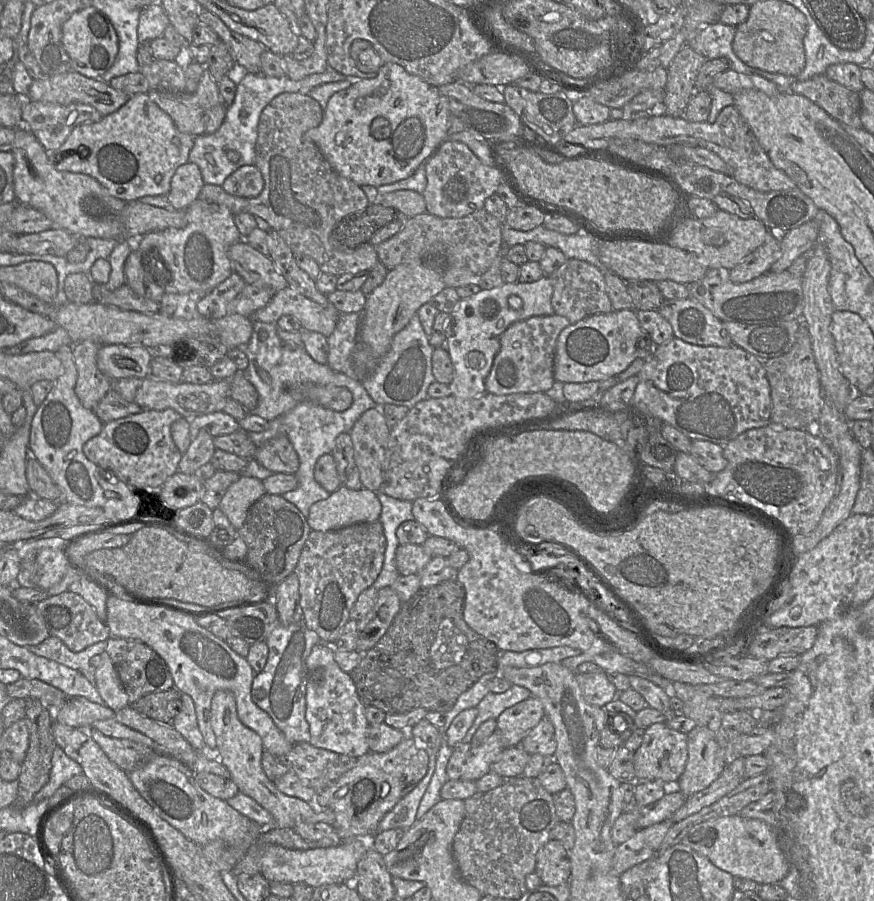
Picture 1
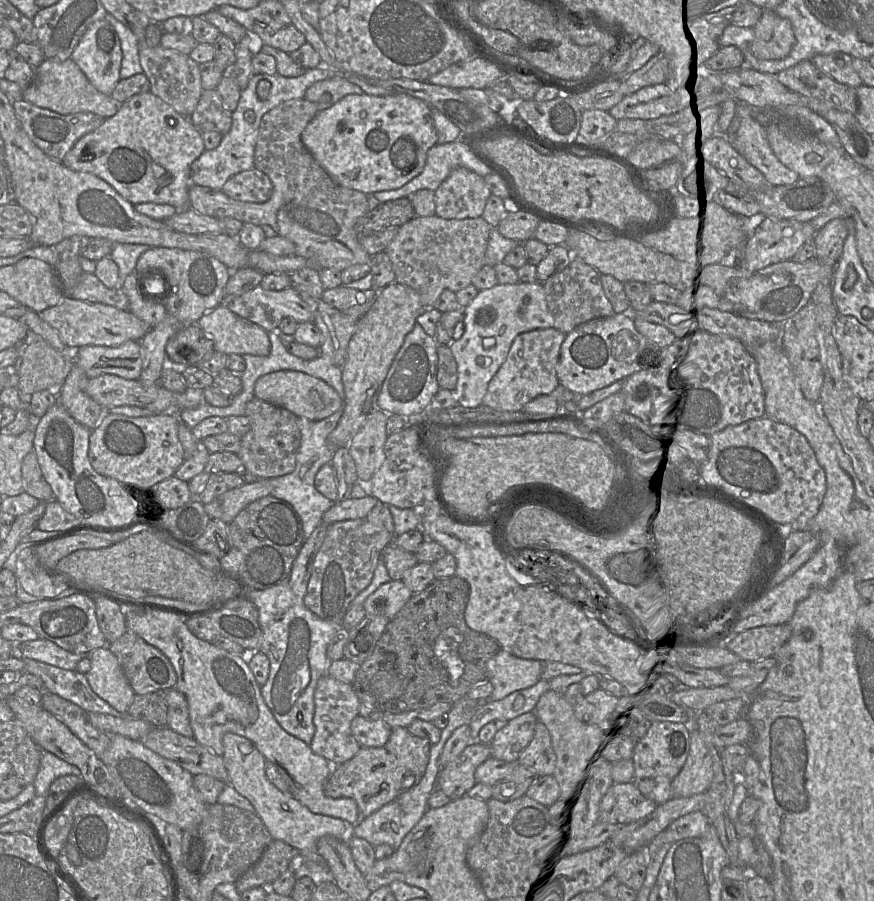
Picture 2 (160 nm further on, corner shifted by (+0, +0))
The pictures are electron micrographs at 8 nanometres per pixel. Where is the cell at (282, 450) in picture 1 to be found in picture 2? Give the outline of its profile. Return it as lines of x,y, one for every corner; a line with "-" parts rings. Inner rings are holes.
256,397
246,404
245,416
250,420
250,429
240,439
241,448
237,455
242,461
241,473
256,478
274,478
293,472
301,442
298,417

